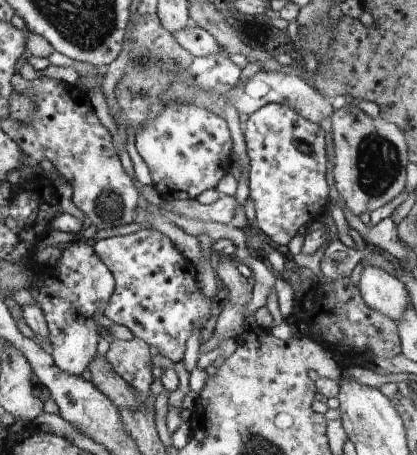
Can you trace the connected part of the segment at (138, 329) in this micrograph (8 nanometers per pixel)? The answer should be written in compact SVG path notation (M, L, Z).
M144 228L125 235L101 239L93 247L100 260L107 264L115 277L115 291L112 293L105 315L118 325L129 328L135 337L157 346L160 354L170 358L170 360L174 362L183 360L184 346L186 346L192 328L196 324L200 324L202 330L204 322L208 318L210 298L206 298L200 292L194 274L188 268L182 268L182 254L180 254L180 260L172 260L172 254L176 254L177 245L163 232Z

